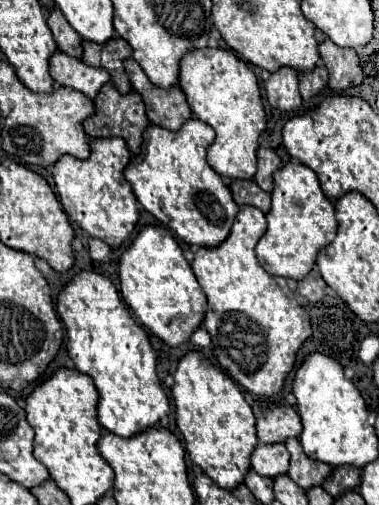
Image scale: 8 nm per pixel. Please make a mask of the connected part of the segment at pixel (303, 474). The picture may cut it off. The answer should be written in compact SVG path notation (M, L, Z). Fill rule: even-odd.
M287 439L285 441L287 451L291 453L291 469L289 469L289 477L301 487L301 489L309 489L309 487L317 487L323 485L325 479L331 475L333 467L327 463L319 463L315 459L309 459L299 443L299 439Z

